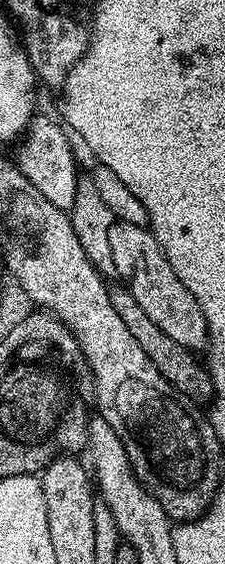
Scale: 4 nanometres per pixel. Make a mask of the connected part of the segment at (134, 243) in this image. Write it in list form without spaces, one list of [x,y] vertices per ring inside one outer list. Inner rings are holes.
[[[116,221],[109,230],[109,241],[114,273],[129,282],[128,289],[143,312],[146,312],[171,340],[178,341],[194,352],[200,351],[199,348],[204,349],[209,339],[206,317],[203,316],[198,301],[184,288],[179,276],[176,276],[152,231],[145,226]]]

